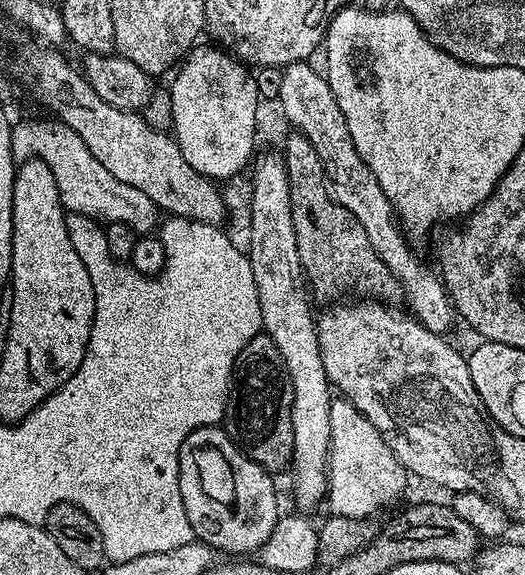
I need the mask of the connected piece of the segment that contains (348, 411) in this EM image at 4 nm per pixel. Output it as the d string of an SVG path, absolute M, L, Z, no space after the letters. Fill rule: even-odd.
M344 398L332 399L330 406L331 446L327 473L327 505L329 512L343 518L368 520L376 517L380 508L401 496L405 488L405 467L395 458L391 446L375 430L352 403Z

